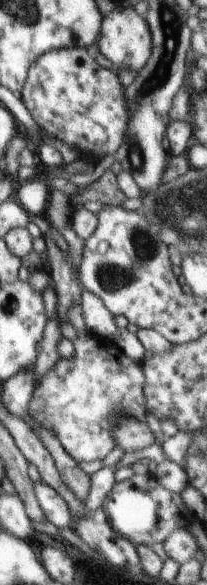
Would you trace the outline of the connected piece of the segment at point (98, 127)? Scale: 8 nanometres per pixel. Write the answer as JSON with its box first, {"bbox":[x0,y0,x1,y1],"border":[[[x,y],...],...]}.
{"bbox":[19,48,130,165],"border":[[[60,48],[40,56],[29,67],[19,97],[46,136],[66,142],[90,165],[98,163],[93,156],[115,156],[126,135],[130,115],[124,86],[116,72],[102,68],[87,48]]]}

